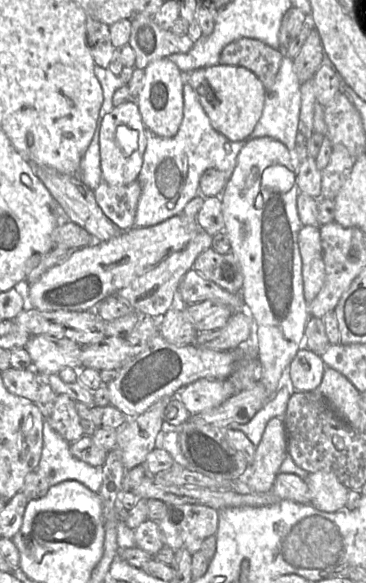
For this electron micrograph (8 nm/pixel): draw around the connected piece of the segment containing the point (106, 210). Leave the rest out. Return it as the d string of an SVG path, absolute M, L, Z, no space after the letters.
M102 180L94 193L96 202L105 216L120 231L135 227L134 220L141 195L138 180L123 186L110 186Z

